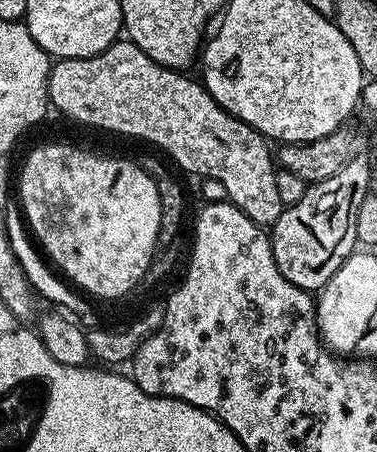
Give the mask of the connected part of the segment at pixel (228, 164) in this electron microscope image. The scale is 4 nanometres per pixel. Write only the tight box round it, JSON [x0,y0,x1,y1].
[48,41,285,229]

